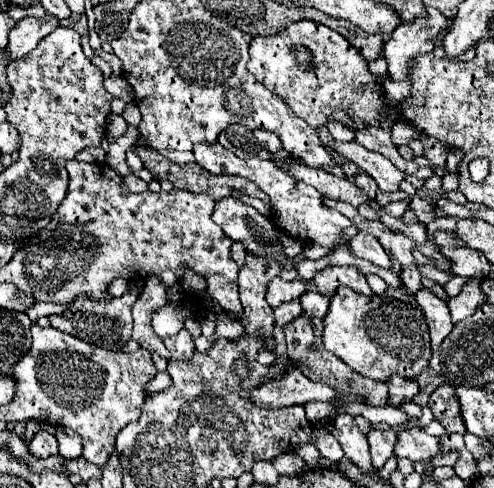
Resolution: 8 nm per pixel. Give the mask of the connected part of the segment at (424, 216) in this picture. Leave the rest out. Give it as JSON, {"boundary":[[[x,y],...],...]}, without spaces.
{"boundary":[[[413,196],[411,198],[411,210],[413,210],[413,214],[417,216],[417,220],[419,222],[423,222],[423,224],[429,224],[431,220],[433,220],[433,210],[435,210],[435,206],[431,206],[425,198],[421,198],[421,196]]]}

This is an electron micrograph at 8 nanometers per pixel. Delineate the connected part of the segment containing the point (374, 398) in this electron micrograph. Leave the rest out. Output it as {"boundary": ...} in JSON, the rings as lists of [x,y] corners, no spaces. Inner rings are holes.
{"boundary":[[[301,314],[299,318],[295,318],[293,322],[289,322],[285,328],[285,340],[287,340],[287,356],[291,360],[291,364],[295,364],[295,368],[305,374],[309,380],[313,382],[325,382],[325,384],[335,384],[335,388],[343,388],[343,392],[347,392],[347,400],[343,402],[351,402],[351,396],[367,396],[367,400],[371,400],[371,406],[385,406],[389,400],[387,394],[387,384],[385,382],[375,382],[355,370],[351,370],[347,364],[343,364],[339,358],[335,358],[331,352],[327,352],[323,348],[323,320],[321,318],[313,318],[307,314]]]}

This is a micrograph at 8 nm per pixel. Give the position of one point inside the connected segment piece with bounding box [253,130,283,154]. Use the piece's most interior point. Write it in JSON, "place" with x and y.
{"place":[268,140]}

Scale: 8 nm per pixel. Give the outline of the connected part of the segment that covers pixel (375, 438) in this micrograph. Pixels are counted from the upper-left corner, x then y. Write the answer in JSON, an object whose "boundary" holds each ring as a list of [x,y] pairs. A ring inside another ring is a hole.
{"boundary":[[[371,430],[367,434],[369,448],[371,448],[371,460],[375,468],[383,468],[383,464],[393,456],[393,444],[395,444],[395,430]]]}

